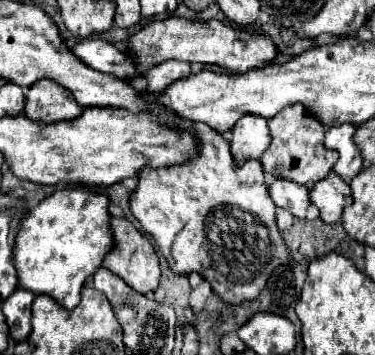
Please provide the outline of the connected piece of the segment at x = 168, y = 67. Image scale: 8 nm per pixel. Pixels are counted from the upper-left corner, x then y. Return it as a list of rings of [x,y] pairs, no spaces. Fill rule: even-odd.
[[[170,60],[170,62],[162,62],[162,64],[146,70],[142,76],[146,76],[146,80],[148,80],[148,92],[156,94],[156,92],[166,90],[166,86],[174,84],[176,80],[182,80],[190,74],[192,74],[190,62]]]

